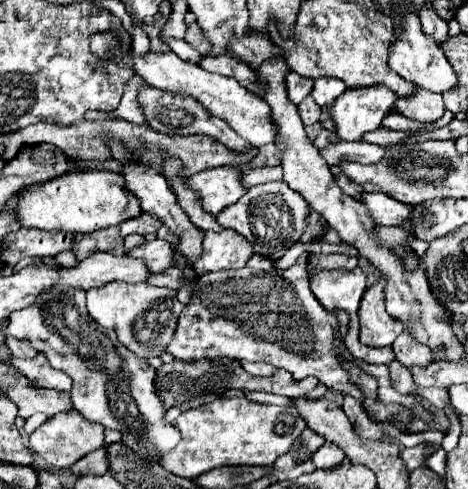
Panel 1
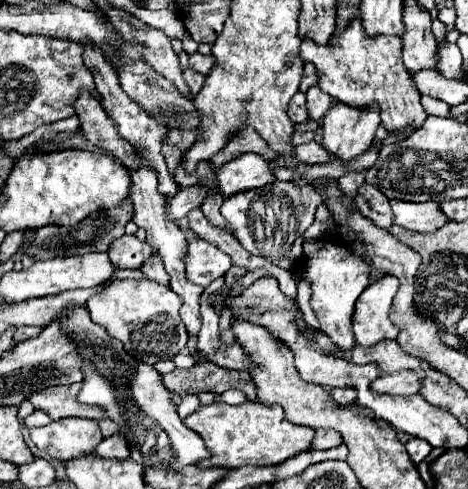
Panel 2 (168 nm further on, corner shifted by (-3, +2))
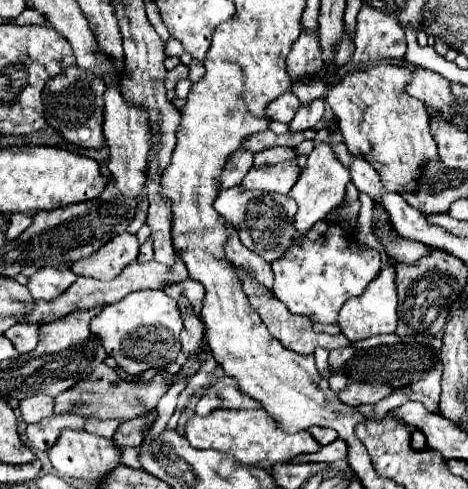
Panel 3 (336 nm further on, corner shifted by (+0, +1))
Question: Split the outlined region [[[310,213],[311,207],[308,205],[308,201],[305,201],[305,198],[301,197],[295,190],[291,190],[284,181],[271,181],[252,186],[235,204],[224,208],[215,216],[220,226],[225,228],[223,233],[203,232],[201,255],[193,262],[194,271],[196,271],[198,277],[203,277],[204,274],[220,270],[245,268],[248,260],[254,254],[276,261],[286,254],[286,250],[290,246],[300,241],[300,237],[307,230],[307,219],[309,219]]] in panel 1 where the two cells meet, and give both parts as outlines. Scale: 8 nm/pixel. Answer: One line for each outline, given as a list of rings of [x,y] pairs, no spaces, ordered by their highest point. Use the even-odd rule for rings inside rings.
[[[271,181],[247,189],[235,204],[224,208],[215,218],[220,226],[234,230],[250,242],[254,254],[276,261],[286,254],[290,246],[300,241],[307,230],[310,213],[308,201],[291,190],[288,184],[284,181]]]
[[[224,229],[223,233],[212,233],[212,231],[203,233],[201,255],[193,262],[194,271],[196,271],[198,277],[220,270],[236,270],[247,267],[246,264],[251,256],[254,255],[254,251],[250,242],[245,241],[241,234],[237,234],[231,229]]]

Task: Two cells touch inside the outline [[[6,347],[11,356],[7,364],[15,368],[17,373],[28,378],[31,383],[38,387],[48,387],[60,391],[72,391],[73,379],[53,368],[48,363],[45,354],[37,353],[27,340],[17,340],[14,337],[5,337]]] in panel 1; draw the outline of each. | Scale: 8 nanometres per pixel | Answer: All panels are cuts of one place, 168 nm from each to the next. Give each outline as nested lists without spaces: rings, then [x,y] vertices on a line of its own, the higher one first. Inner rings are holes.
[[[5,337],[5,344],[9,348],[12,356],[19,358],[32,358],[37,356],[37,351],[35,348],[32,348],[32,345],[27,340]]]
[[[37,353],[37,356],[32,358],[19,358],[11,355],[7,364],[38,387],[72,391],[73,379],[68,374],[53,368],[48,363],[45,354]]]

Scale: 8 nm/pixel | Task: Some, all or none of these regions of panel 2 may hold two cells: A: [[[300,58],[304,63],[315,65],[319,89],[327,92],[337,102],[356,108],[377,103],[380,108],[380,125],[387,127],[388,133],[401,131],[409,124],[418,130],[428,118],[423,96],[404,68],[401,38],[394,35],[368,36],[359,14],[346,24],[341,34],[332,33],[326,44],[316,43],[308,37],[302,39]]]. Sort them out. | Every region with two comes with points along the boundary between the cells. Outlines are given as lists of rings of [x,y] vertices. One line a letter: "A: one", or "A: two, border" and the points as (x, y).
A: one

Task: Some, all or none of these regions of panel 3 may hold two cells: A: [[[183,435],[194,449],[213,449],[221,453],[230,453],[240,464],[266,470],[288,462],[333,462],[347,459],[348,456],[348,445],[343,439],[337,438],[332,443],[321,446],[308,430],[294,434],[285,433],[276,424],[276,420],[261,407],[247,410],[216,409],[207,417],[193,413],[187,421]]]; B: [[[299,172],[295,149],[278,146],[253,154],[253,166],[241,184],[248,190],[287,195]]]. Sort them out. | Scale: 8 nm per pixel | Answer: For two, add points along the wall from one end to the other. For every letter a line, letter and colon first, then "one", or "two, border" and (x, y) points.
A: two, border (321, 446), (315, 452), (298, 455), (293, 461)
B: two, border (296, 160), (288, 159), (275, 164), (265, 164), (259, 167), (253, 166)

